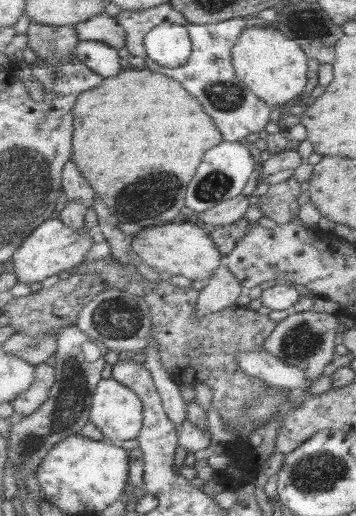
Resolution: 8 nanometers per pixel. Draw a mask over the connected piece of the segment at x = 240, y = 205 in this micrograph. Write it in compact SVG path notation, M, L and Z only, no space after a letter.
M239 196L236 199L232 199L232 201L224 202L218 207L206 211L206 213L196 212L193 219L200 219L201 222L205 222L212 228L215 226L232 225L232 223L241 221L246 217L246 213L248 213L252 203L250 203L250 196Z

